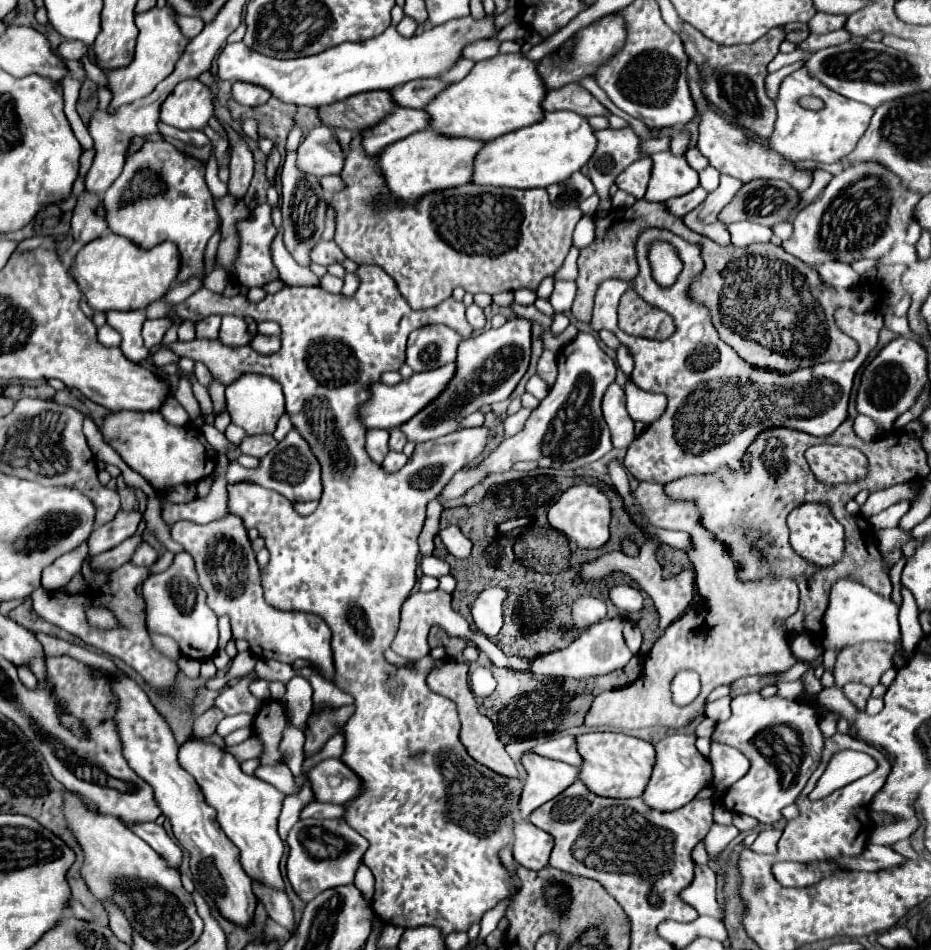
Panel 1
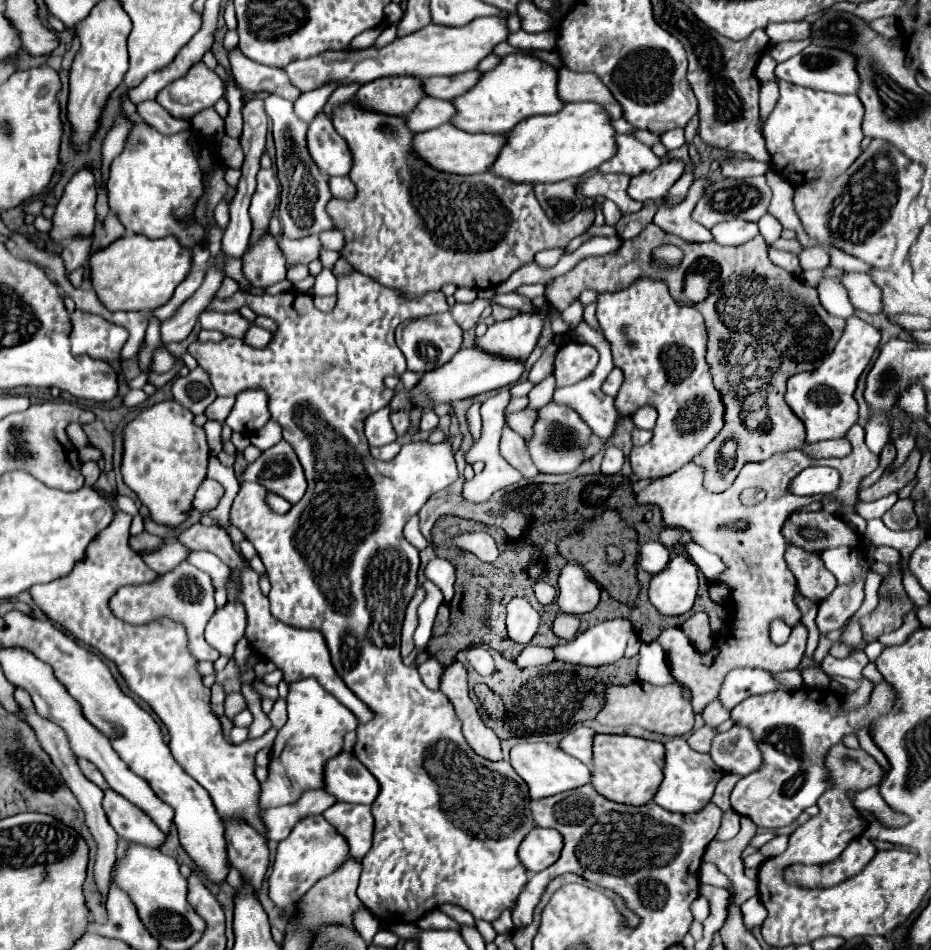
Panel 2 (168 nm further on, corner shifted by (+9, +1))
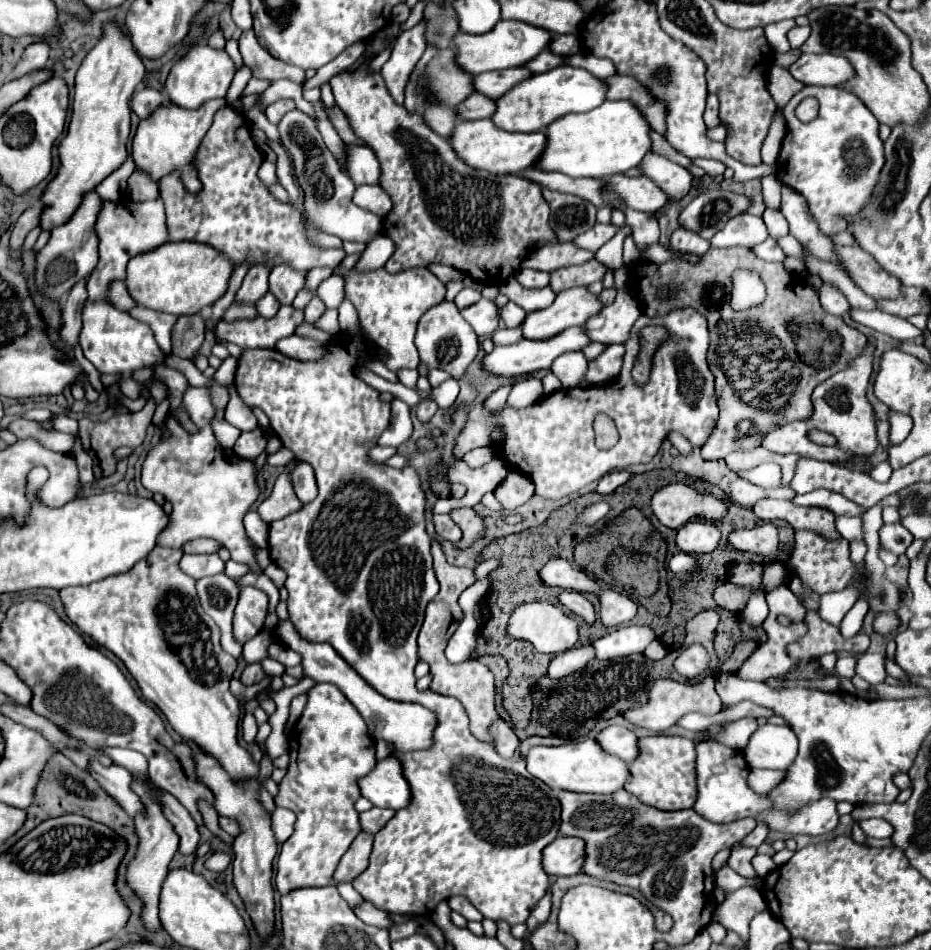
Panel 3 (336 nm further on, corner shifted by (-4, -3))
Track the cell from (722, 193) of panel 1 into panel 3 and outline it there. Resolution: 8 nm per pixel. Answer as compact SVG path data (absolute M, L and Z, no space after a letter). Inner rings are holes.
M677 228L671 236L671 250L679 252L693 252L693 254L705 254L711 248L711 242L701 238L697 232L691 232L687 228Z

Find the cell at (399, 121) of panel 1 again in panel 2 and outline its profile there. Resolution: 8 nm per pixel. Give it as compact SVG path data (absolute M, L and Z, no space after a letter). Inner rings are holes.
M430 96L422 100L414 112L408 114L408 128L414 132L424 132L448 124L454 118L454 104L450 100L432 100Z

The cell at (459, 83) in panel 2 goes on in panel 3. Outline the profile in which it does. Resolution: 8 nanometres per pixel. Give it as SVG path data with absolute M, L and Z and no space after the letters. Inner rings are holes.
M509 68L503 72L485 72L479 76L473 76L473 88L475 88L475 92L485 94L495 100L495 98L503 96L515 84L525 80L525 76L529 76L529 74L531 72L525 68Z

